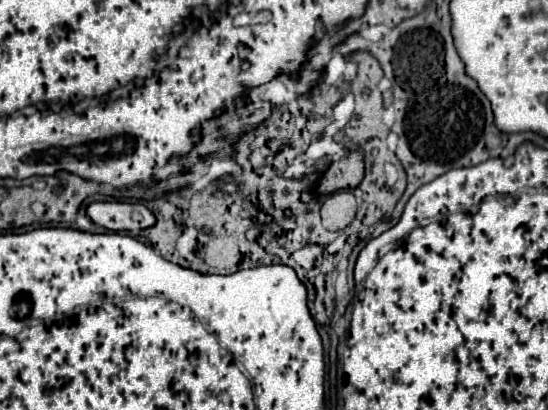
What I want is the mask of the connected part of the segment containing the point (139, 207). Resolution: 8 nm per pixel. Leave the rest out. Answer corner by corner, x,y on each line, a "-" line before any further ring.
94,202
88,206
88,216
110,232
136,232
156,224
156,216
144,204

